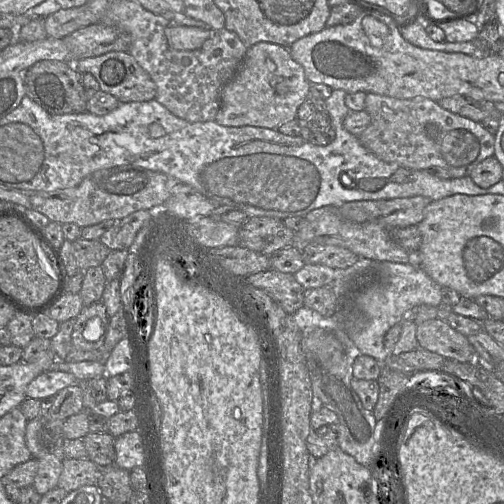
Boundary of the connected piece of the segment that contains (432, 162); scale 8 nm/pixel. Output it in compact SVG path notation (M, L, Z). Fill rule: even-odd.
M367 93L364 110L370 115L370 124L358 135L358 139L368 151L384 162L397 164L410 171L440 168L446 170L453 179L469 176L476 165L494 156L494 135L480 123L452 113L428 98L398 99Z

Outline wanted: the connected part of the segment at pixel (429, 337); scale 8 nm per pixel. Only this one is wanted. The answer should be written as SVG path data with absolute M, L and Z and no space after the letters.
M439 318L426 320L417 325L416 337L419 347L446 359L461 363L475 360L475 350L468 337L457 332L446 321Z

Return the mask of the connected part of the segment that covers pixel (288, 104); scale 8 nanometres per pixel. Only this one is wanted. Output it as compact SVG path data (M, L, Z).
M258 42L248 47L233 78L223 87L215 120L222 126L255 126L277 129L295 118L300 105L309 98L310 82L304 68L295 61L288 47Z

